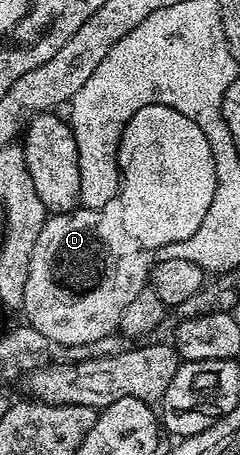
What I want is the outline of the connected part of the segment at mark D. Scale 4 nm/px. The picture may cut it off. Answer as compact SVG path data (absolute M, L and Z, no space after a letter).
M143 106L135 111L127 125L124 126L123 135L120 138L119 153L117 155L120 167L120 189L116 195L98 210L81 206L75 211L67 211L61 215L49 214L42 225L42 233L38 233L38 241L34 243L34 253L30 253L30 273L26 277L26 293L24 294L23 314L28 314L27 326L32 327L42 337L46 337L49 344L61 343L64 349L77 347L83 343L93 343L102 337L113 334L119 328L120 318L126 313L130 301L142 293L142 289L149 286L152 260L149 253L164 246L178 245L182 240L188 240L198 231L206 212L210 209L210 202L213 201L214 189L217 188L217 170L214 167L213 149L206 139L205 133L196 122L193 116L189 116L179 108L162 106Z

